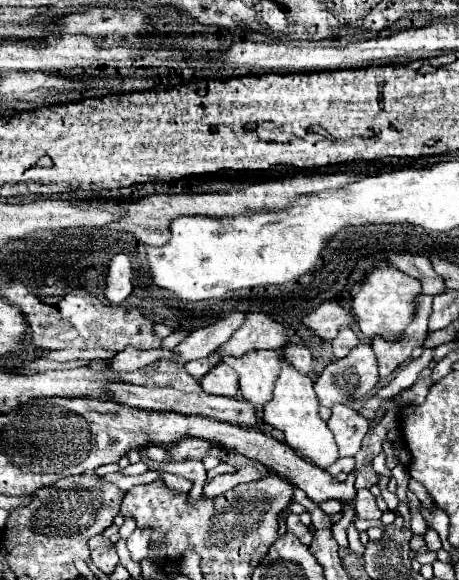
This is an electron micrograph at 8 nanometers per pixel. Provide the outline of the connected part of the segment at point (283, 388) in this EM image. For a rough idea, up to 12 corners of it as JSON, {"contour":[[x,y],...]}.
{"contour":[[284,357],[264,423],[320,469],[338,459],[308,375]]}

